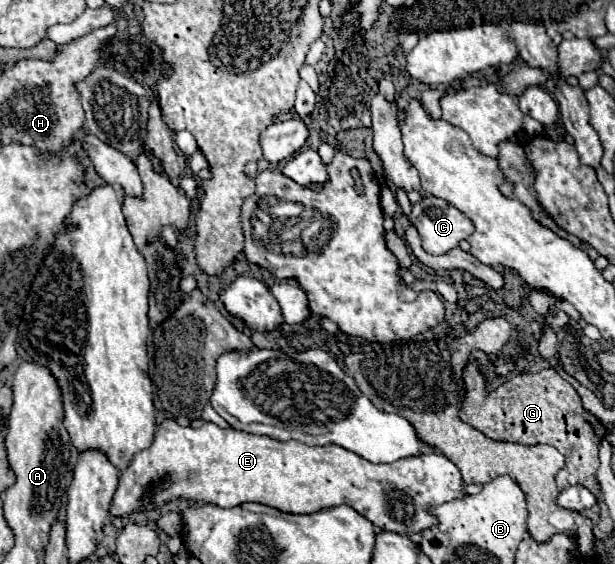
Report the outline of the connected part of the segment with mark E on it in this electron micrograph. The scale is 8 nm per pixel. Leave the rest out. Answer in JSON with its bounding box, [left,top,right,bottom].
[111,420,465,534]

